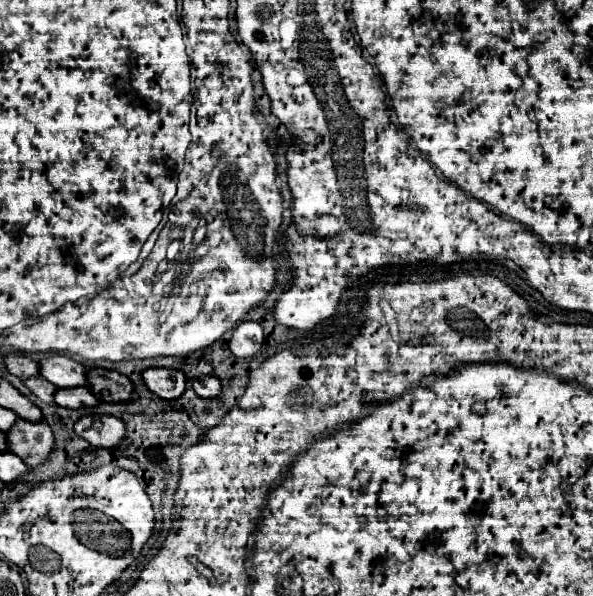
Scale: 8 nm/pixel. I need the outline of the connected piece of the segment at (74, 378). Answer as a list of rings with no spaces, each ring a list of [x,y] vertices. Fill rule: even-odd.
[[[49,356],[39,360],[41,376],[55,384],[57,388],[77,388],[87,386],[87,370],[79,362],[67,356]]]

